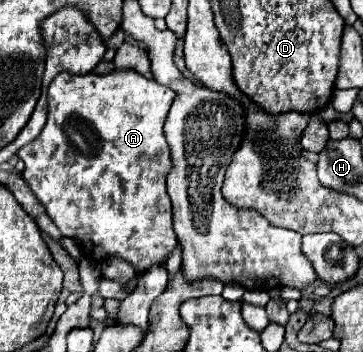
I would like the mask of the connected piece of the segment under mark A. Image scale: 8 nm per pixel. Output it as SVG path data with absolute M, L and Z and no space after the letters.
M113 70L105 76L99 74L71 74L71 72L61 72L49 86L49 118L47 124L43 128L43 132L29 142L27 146L23 146L19 150L19 158L25 162L25 170L23 170L23 178L27 180L29 188L33 190L33 194L37 196L37 200L43 204L43 208L47 210L47 214L51 216L51 220L57 224L57 228L61 230L63 236L73 236L79 240L79 244L83 246L85 254L93 260L103 260L105 256L119 256L123 260L127 260L137 272L145 272L149 270L153 264L163 264L167 260L167 256L171 254L171 250L177 246L177 236L173 232L173 220L171 220L171 200L167 196L167 186L165 186L165 176L171 168L171 160L169 160L169 146L163 134L163 124L165 118L169 114L171 102L173 102L173 92L161 84L157 84L155 80L149 80L133 70Z

